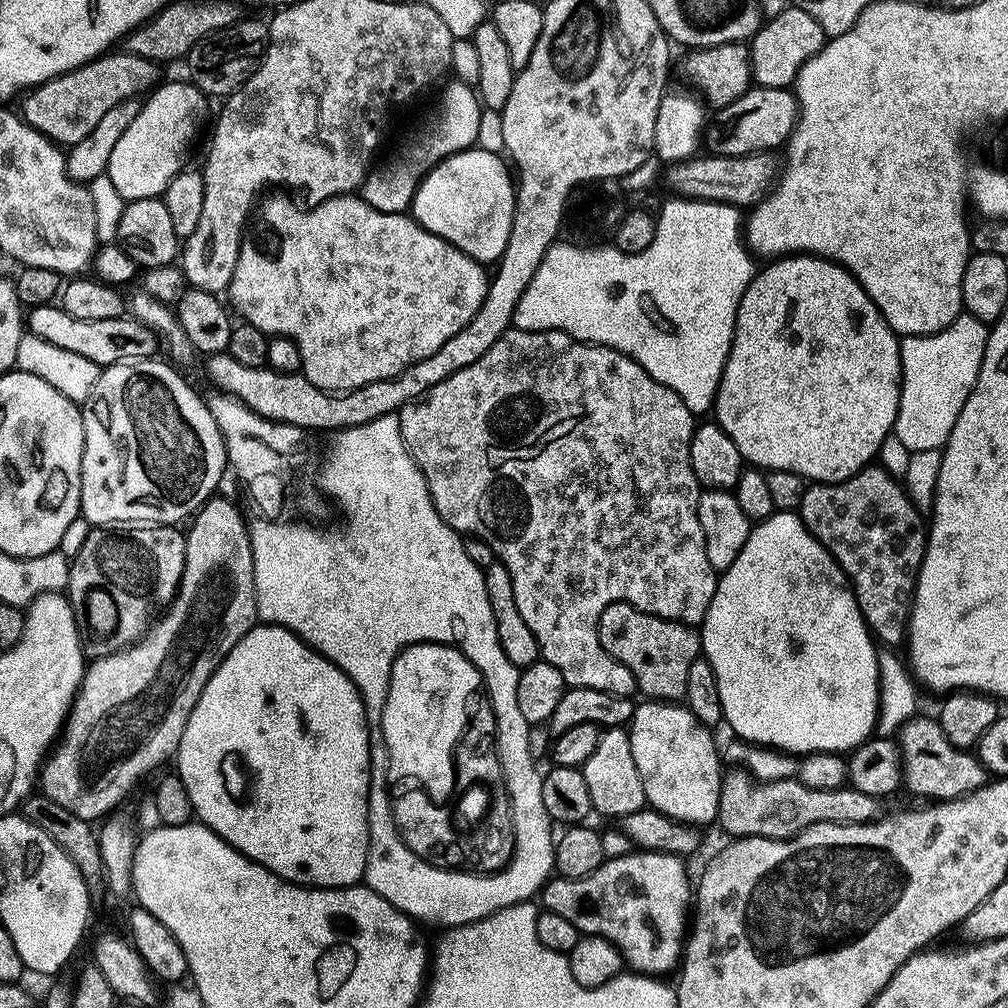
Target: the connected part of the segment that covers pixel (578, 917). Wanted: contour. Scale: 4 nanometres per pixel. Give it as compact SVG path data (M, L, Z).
M646 852L643 854L635 854L636 856L620 856L617 860L612 858L605 859L603 866L594 874L590 874L581 880L565 880L563 878L553 878L548 881L543 893L543 907L547 911L554 914L562 914L562 918L566 918L566 922L574 922L576 929L584 936L600 936L603 940L608 940L611 944L615 944L616 948L624 955L625 965L633 973L643 974L653 978L667 977L667 972L675 973L681 967L682 957L686 947L686 937L690 932L690 909L694 904L694 884L688 881L688 868L683 859L679 856L668 856L665 852Z

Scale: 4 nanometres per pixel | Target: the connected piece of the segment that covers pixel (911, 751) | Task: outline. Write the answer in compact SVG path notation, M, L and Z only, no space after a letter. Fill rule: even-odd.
M925 714L901 728L898 733L898 745L903 756L903 783L916 796L925 796L928 802L960 800L978 791L982 786L980 761L972 752L963 752L946 738L939 719L932 720Z

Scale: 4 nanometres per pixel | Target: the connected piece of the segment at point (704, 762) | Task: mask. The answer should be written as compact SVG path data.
M644 702L630 725L634 763L646 790L648 804L677 824L715 825L720 819L720 795L725 769L720 769L713 729L708 728L686 706L676 702Z

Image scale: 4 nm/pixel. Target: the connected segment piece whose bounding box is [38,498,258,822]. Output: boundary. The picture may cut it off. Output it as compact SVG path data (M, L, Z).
M213 498L196 513L191 521L190 527L187 529L186 539L186 570L184 577L180 583L180 589L176 595L176 599L168 605L166 611L149 627L143 640L126 648L122 652L116 652L113 656L103 656L101 660L92 660L87 665L84 673L84 685L80 688L79 694L76 696L76 703L72 705L72 712L68 716L67 725L62 733L62 739L55 745L54 751L47 757L46 763L38 777L39 787L42 789L43 795L57 803L58 806L64 807L71 814L76 814L78 818L82 818L89 822L103 821L136 787L139 786L140 780L147 778L151 772L159 773L164 763L168 759L175 757L180 751L180 743L186 734L186 726L190 722L190 718L194 714L194 710L198 706L198 702L202 698L202 694L206 690L206 686L212 681L212 676L218 667L217 662L229 656L234 650L234 646L238 646L238 642L242 638L246 638L246 634L250 634L253 628L258 624L258 606L256 605L256 579L254 578L254 550L252 549L252 533L249 523L245 520L242 513L235 508L228 500L220 500L221 498Z

